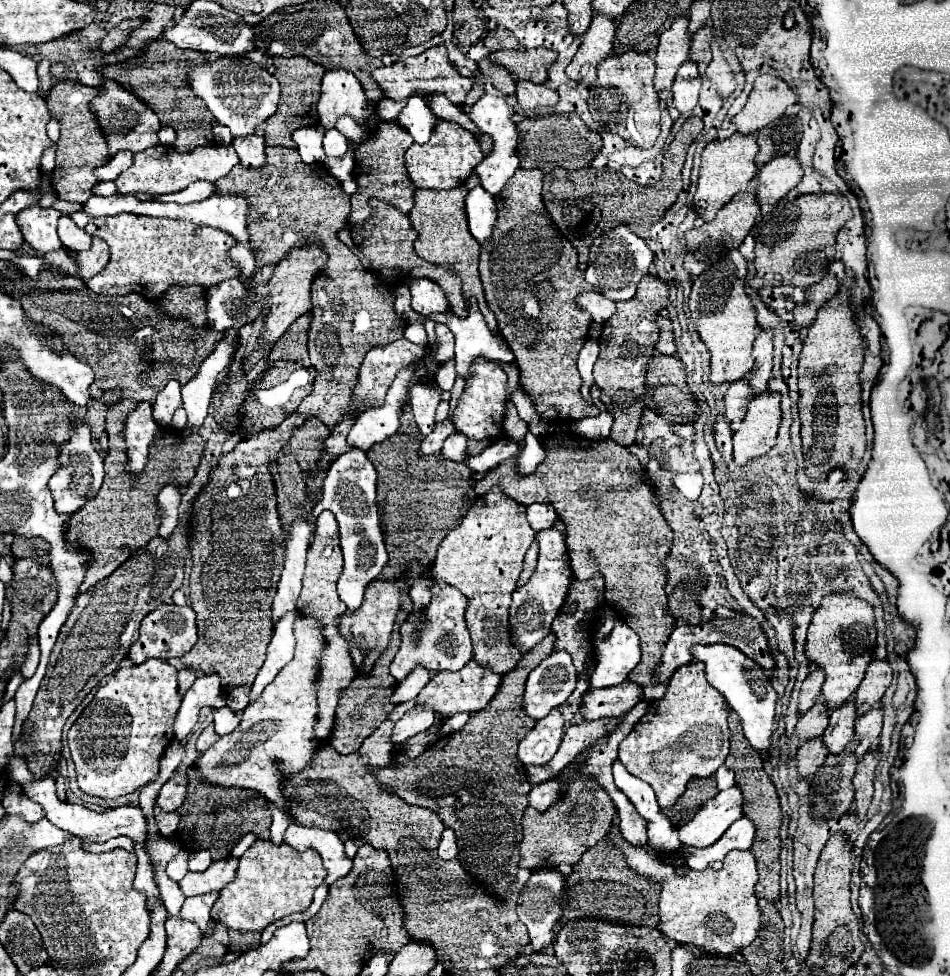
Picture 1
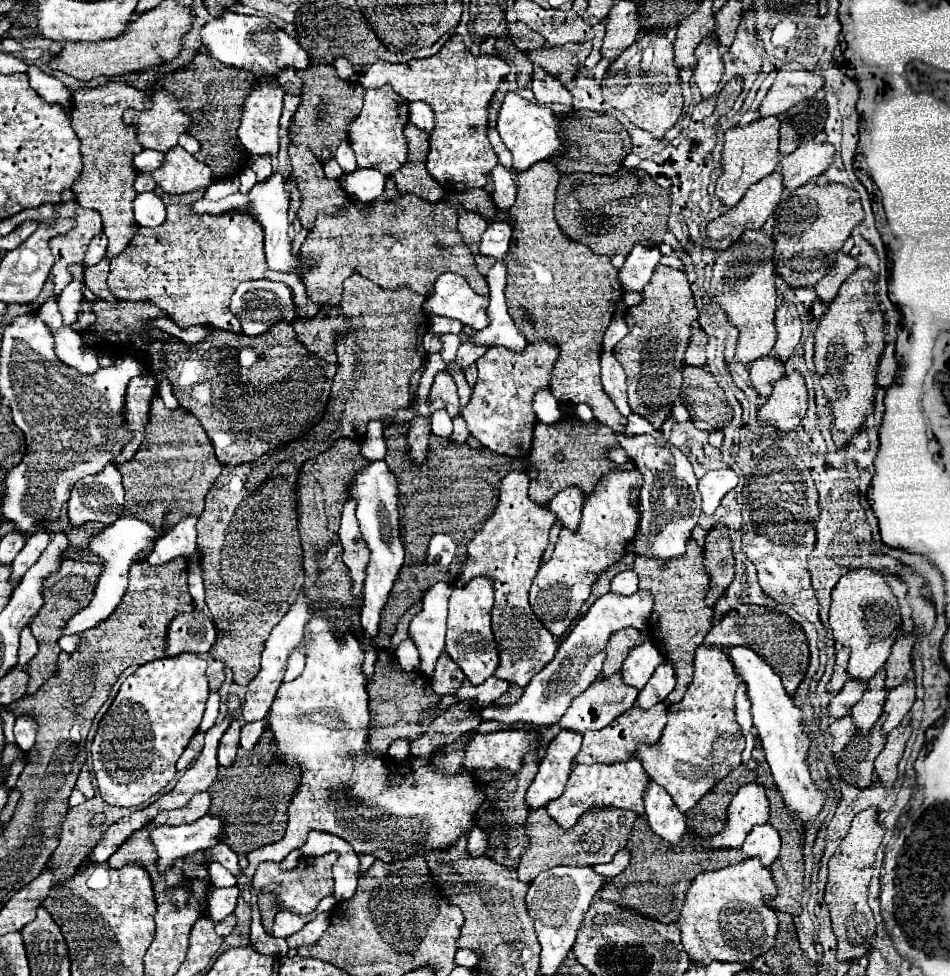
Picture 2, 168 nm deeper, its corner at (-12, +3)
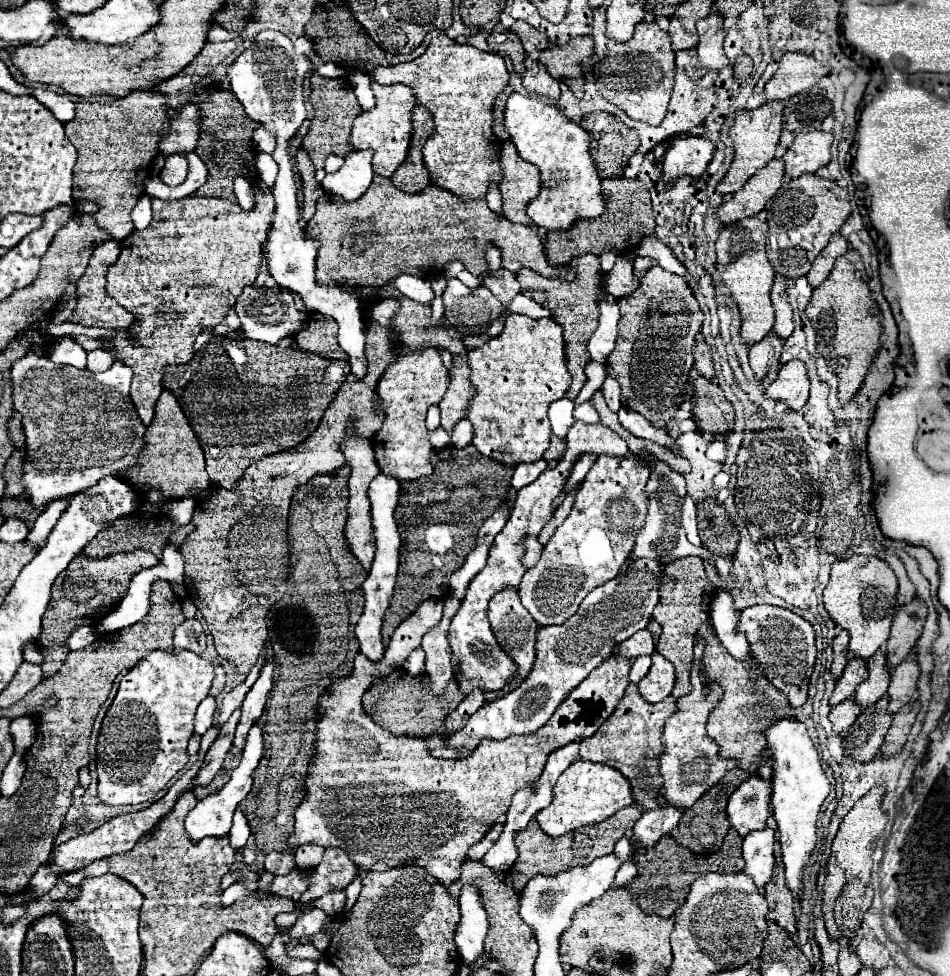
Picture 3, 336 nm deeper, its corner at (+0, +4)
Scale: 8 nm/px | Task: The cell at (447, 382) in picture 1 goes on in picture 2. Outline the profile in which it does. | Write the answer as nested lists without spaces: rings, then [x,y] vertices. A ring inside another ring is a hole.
[[[467,341],[467,343],[463,343],[463,345],[459,347],[459,351],[457,351],[457,363],[465,369],[467,365],[475,363],[487,349],[489,349],[487,345],[475,345],[475,343]]]

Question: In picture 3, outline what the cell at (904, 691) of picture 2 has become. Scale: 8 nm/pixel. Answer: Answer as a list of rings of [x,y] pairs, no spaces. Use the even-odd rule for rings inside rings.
[[[903,660],[891,672],[891,682],[887,688],[889,714],[895,714],[901,706],[905,706],[913,698],[913,692],[917,690],[915,686],[917,676],[919,676],[919,666],[915,660]]]

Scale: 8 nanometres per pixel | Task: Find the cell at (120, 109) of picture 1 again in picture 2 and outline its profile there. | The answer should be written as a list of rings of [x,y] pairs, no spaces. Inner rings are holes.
[[[155,91],[151,95],[151,109],[137,113],[127,109],[123,115],[127,125],[137,125],[141,145],[155,151],[167,151],[177,145],[179,135],[191,127],[191,117],[179,109],[177,99],[169,91]]]

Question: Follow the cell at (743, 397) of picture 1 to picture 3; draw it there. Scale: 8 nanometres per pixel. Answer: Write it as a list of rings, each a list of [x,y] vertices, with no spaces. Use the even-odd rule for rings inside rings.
[[[769,332],[761,342],[749,348],[749,364],[759,380],[763,380],[769,372],[779,368],[781,346],[781,340],[773,332]]]

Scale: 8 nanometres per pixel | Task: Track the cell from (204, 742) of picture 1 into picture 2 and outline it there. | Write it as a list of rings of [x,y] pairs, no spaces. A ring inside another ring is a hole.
[[[235,719],[231,723],[231,727],[227,729],[227,733],[223,735],[221,743],[219,743],[219,765],[223,767],[229,767],[237,755],[237,749],[239,749],[239,731],[243,727],[243,721],[241,719]]]

